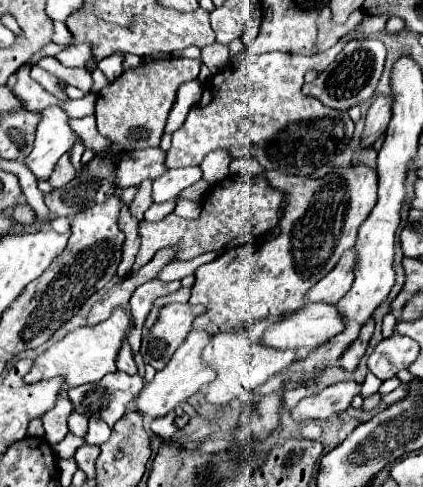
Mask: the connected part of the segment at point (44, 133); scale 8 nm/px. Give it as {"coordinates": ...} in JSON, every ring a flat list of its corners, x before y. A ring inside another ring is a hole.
{"coordinates":[[49,107,41,115,43,119,37,127,33,151,25,157,25,165,37,181,47,181,59,157,71,151,75,135,67,125,69,117,59,107]]}

